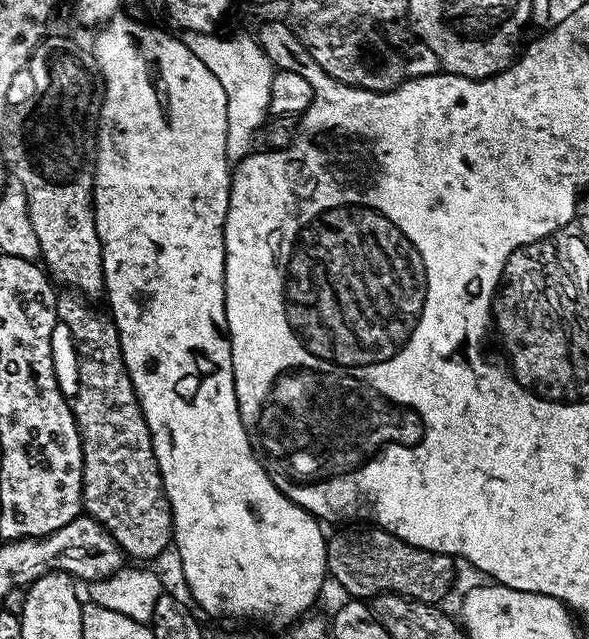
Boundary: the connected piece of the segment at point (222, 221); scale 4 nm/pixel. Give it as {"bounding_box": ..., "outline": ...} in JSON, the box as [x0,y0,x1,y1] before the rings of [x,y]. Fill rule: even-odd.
{"bounding_box":[94,17,328,620],"outline":[[[119,17],[111,21],[105,28],[99,29],[98,46],[96,45],[96,57],[98,60],[98,73],[102,76],[102,115],[98,121],[98,159],[96,160],[96,172],[94,173],[94,219],[96,220],[96,232],[100,236],[100,248],[102,249],[102,271],[104,272],[104,298],[110,301],[108,313],[114,320],[114,326],[118,329],[118,339],[122,345],[122,359],[126,365],[128,376],[134,385],[134,391],[138,397],[140,408],[144,412],[144,420],[148,424],[148,432],[152,440],[154,455],[158,461],[158,471],[162,477],[162,487],[166,493],[166,499],[172,512],[172,524],[174,525],[174,536],[172,539],[173,549],[178,549],[178,562],[182,565],[182,578],[190,589],[192,597],[198,601],[199,611],[207,610],[210,614],[231,614],[234,618],[290,618],[297,620],[303,617],[311,608],[310,605],[318,598],[322,585],[328,582],[328,571],[326,569],[326,544],[327,535],[322,535],[323,523],[314,515],[309,514],[304,508],[300,508],[288,496],[282,494],[281,485],[264,472],[251,441],[246,434],[242,423],[244,414],[240,412],[240,403],[236,400],[236,388],[234,387],[234,373],[232,372],[232,352],[230,351],[230,340],[226,333],[226,213],[230,207],[230,180],[232,177],[232,162],[226,155],[226,149],[232,146],[230,140],[230,129],[228,128],[228,100],[224,96],[224,88],[220,88],[220,80],[212,76],[208,70],[208,64],[204,62],[194,51],[193,45],[181,42],[174,34],[161,30],[158,26],[149,26],[146,22],[133,22],[130,18]]]}

